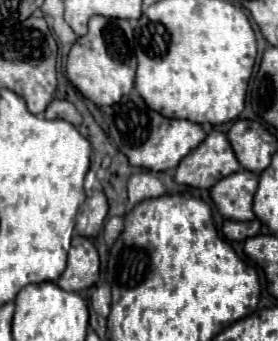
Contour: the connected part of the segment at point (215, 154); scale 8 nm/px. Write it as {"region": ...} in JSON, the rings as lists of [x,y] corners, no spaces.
{"region":[[[210,132],[206,140],[178,164],[174,180],[192,188],[212,188],[220,178],[238,170],[240,164],[228,136],[224,132]]]}

